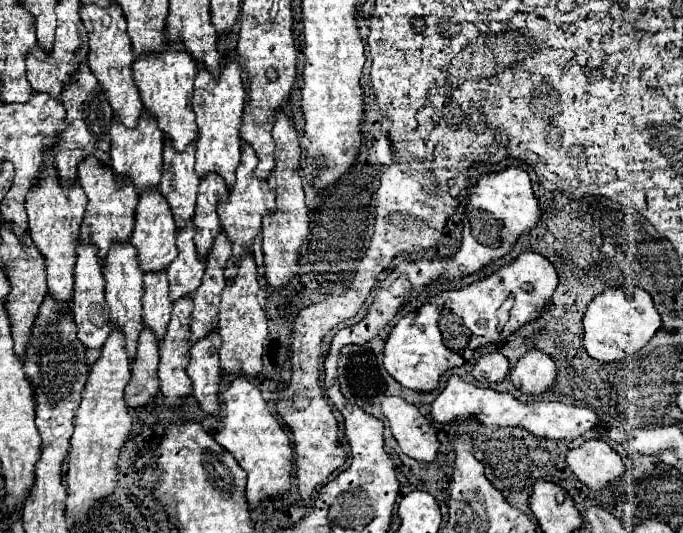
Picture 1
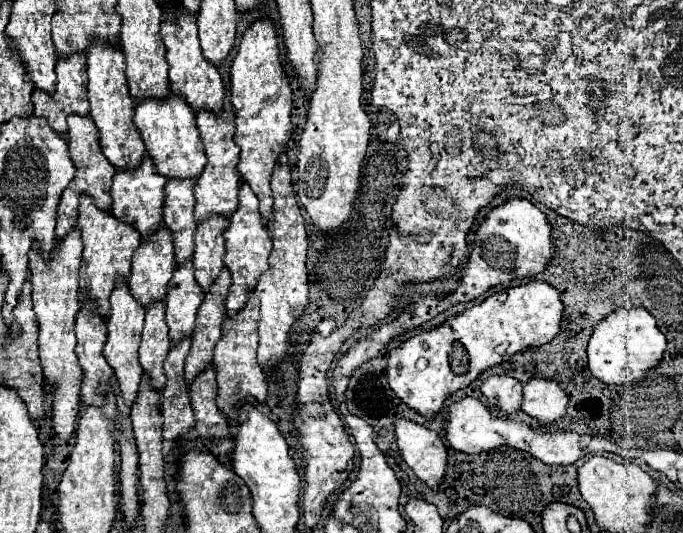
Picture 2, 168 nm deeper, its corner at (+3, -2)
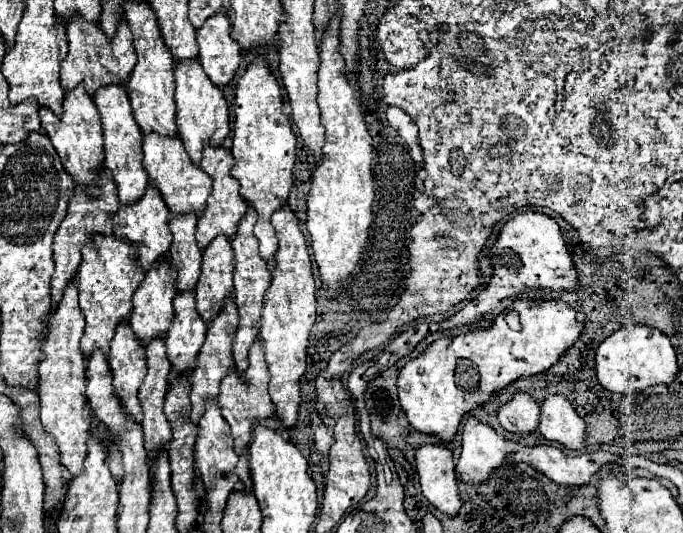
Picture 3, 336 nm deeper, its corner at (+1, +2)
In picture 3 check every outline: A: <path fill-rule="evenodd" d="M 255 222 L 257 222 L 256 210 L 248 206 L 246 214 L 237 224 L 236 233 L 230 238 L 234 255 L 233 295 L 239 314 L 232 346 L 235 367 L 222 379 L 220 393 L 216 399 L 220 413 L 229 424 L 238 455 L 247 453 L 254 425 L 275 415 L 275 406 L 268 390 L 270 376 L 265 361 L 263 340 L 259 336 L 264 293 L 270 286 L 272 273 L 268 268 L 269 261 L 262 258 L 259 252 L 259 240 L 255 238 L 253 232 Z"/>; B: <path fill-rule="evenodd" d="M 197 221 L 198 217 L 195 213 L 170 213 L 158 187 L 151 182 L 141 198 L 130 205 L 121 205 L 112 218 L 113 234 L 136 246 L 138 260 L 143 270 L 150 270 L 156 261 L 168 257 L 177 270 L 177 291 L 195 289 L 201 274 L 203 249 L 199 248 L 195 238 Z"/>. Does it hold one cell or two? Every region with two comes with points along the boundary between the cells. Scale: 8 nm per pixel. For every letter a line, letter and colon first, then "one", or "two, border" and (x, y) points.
A: two, border (258, 335), (251, 342), (247, 350), (246, 359), (248, 365), (243, 370), (234, 369)
B: two, border (173, 214), (168, 221), (168, 228), (172, 238), (167, 256)

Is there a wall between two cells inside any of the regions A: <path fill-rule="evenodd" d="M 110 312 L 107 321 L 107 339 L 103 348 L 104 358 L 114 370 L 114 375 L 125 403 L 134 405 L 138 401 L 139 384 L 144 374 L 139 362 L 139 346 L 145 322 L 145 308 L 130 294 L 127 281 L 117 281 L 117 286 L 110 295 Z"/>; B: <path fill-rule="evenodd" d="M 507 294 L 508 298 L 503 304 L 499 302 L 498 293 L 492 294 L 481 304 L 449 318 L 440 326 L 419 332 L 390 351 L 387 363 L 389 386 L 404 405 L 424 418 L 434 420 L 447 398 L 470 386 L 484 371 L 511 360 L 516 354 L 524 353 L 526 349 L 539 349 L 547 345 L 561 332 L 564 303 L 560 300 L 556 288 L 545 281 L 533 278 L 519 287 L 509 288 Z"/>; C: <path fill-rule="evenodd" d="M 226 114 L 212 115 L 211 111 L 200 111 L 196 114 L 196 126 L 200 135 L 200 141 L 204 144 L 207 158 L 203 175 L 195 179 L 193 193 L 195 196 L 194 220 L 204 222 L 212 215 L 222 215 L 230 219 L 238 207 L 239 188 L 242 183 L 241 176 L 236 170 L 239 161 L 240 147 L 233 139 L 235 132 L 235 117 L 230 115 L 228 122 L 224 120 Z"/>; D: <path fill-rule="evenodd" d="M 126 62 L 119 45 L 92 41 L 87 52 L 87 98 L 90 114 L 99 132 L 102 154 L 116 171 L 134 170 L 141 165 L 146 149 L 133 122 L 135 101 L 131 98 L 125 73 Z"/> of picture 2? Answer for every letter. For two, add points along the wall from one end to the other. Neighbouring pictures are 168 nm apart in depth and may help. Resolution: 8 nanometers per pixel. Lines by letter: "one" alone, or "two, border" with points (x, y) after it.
A: one
B: one
C: one
D: one

